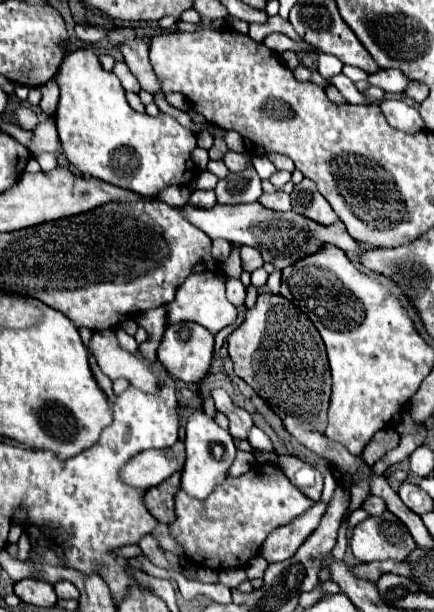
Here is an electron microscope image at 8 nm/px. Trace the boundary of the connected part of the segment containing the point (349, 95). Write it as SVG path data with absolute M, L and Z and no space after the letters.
M343 73L332 77L329 81L331 85L334 85L344 96L344 98L351 104L368 105L371 104L367 101L365 96L358 91L355 84Z

